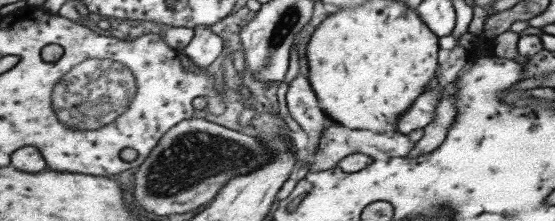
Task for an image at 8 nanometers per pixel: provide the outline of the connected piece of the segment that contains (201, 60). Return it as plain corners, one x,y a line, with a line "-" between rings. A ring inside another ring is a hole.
195,27
194,36
190,43
180,52
186,55
189,60
193,60
196,66
206,68
209,66
216,56
220,55
222,40
212,34
208,27

